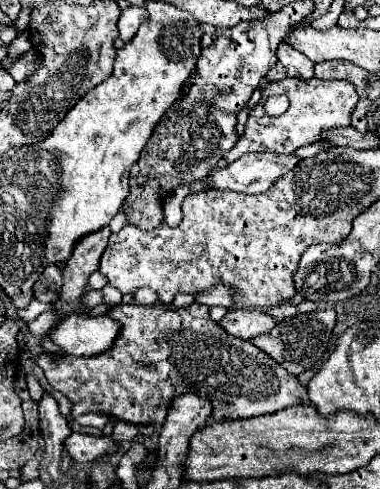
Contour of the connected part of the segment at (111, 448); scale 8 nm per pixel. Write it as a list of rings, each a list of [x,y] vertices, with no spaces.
[[[109,422],[106,426],[101,437],[93,437],[93,435],[85,435],[85,433],[73,433],[65,439],[67,451],[75,463],[93,463],[95,459],[99,459],[103,455],[111,455],[117,451],[119,443],[113,441],[113,431],[111,431],[113,425]]]

